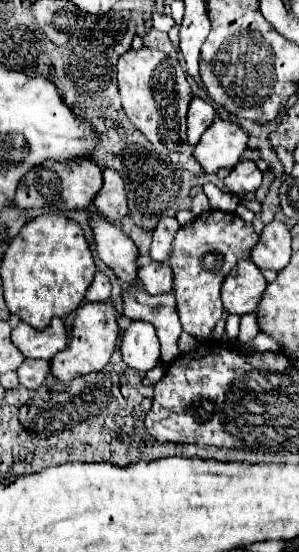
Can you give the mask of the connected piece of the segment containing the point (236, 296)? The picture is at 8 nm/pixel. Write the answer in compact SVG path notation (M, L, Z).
M241 260L225 278L221 286L221 300L227 314L251 314L267 282L261 270L251 260Z

